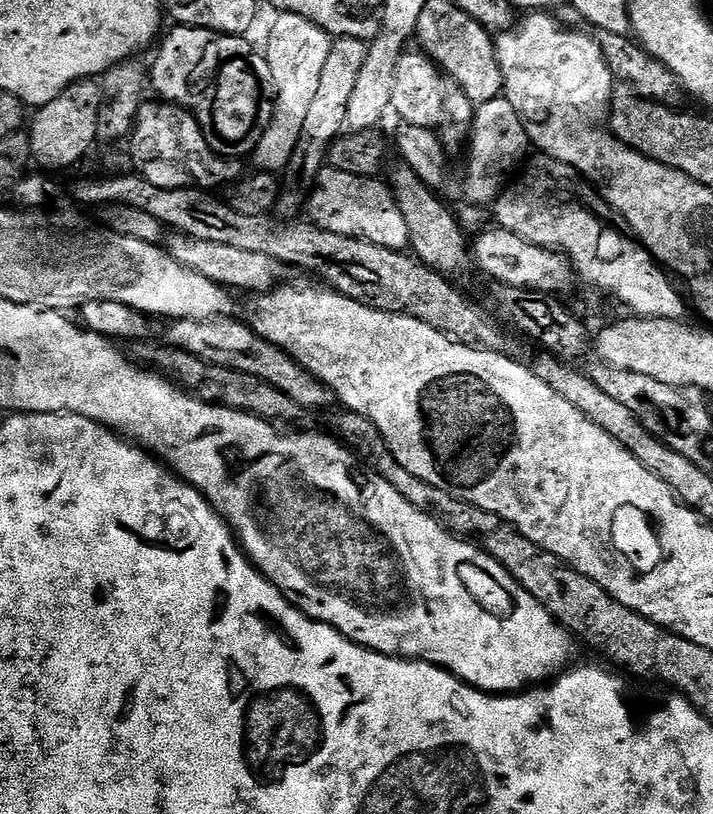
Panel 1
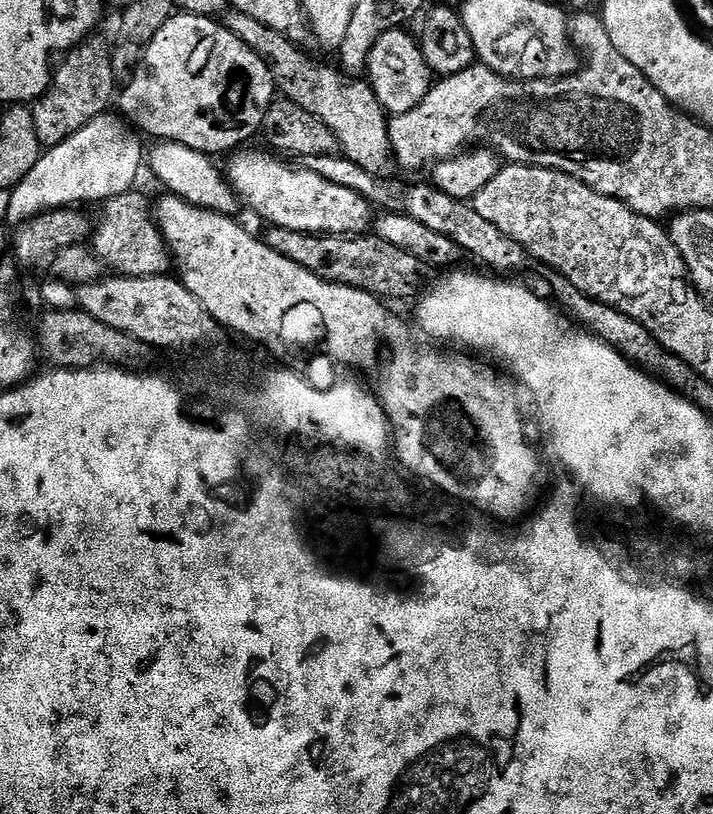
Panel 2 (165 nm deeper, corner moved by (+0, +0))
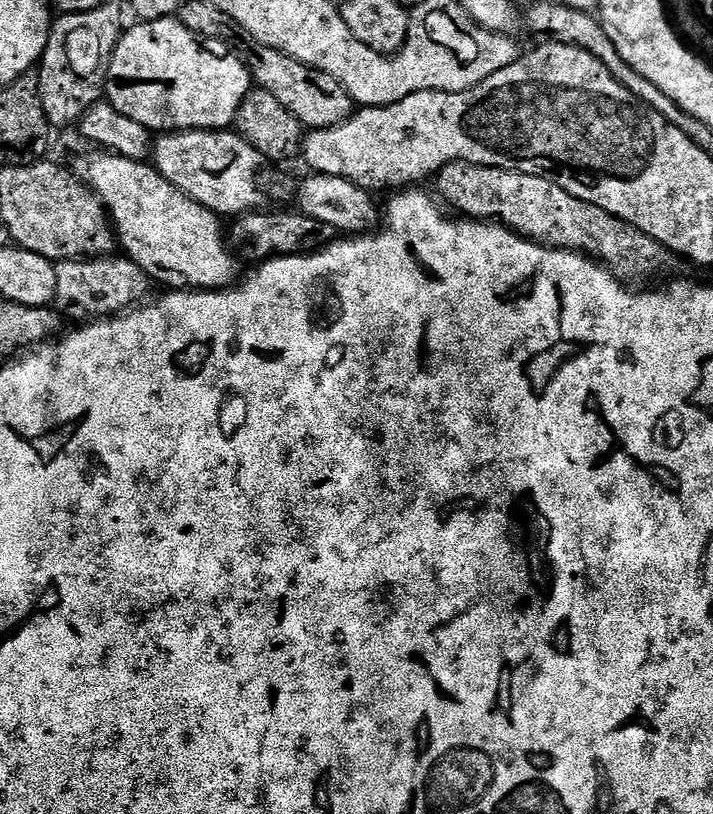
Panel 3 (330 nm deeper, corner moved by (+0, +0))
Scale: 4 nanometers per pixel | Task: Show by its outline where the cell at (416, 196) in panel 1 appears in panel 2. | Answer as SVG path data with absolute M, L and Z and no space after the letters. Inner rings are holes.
M232 10L223 17L222 24L239 40L246 42L246 46L250 46L250 50L254 50L254 54L258 54L262 62L266 62L277 89L287 99L306 110L306 114L314 114L314 118L318 118L318 122L322 122L322 126L326 126L330 134L334 134L334 138L340 143L340 152L346 159L379 179L396 176L398 165L396 157L392 155L388 134L390 117L378 102L367 79L347 78L337 67L327 68L324 64L315 64L308 60L306 53L296 49L299 47L293 41L278 30L262 26L258 18L250 18Z

